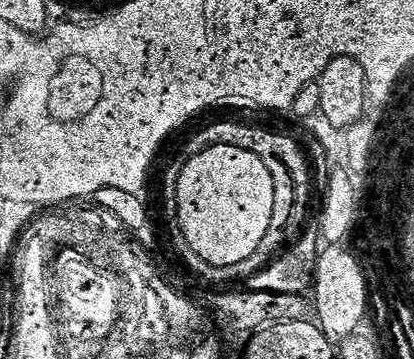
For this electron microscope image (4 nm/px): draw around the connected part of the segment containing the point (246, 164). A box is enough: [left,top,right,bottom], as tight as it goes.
[177,145,274,267]

